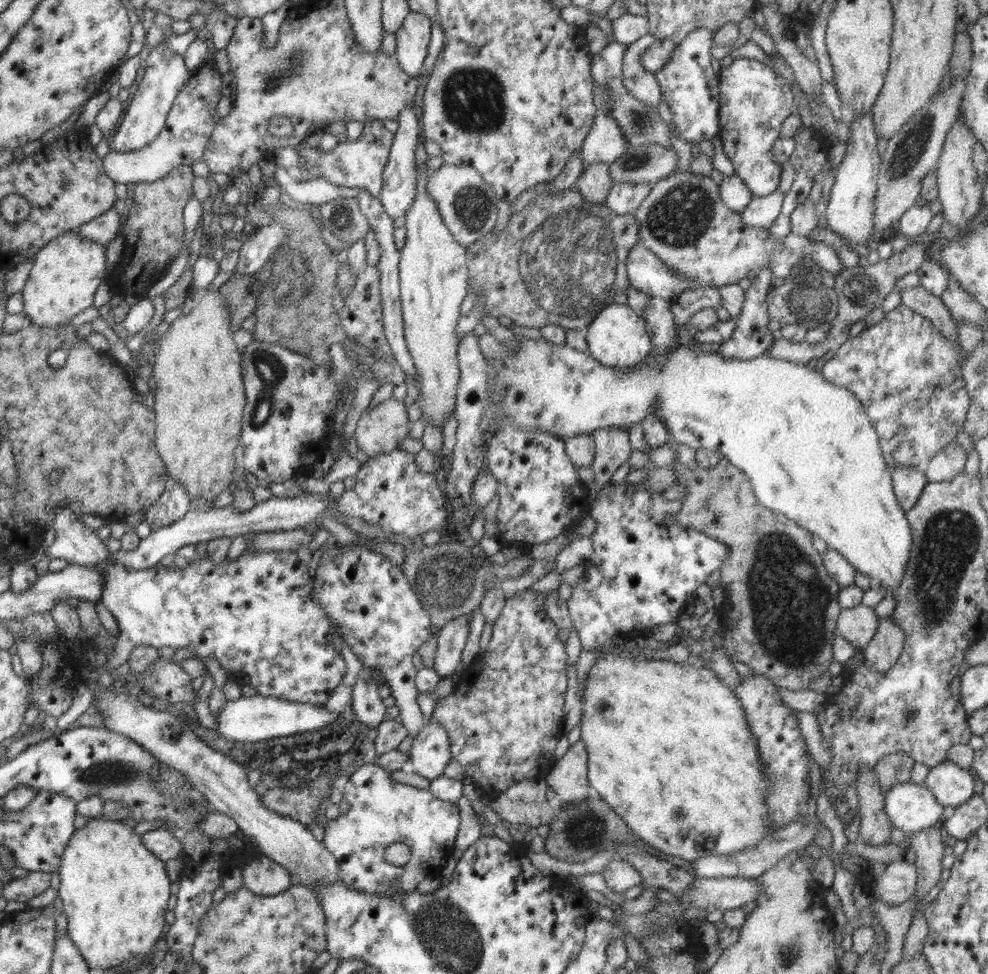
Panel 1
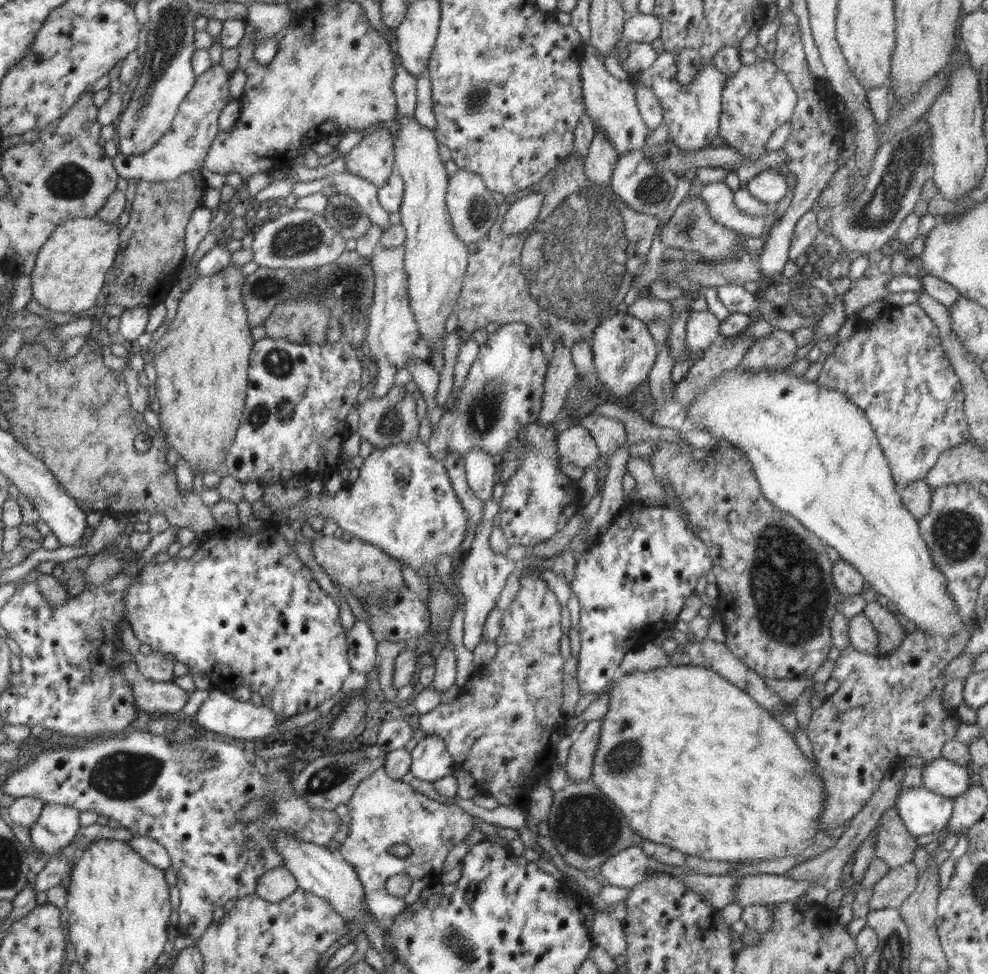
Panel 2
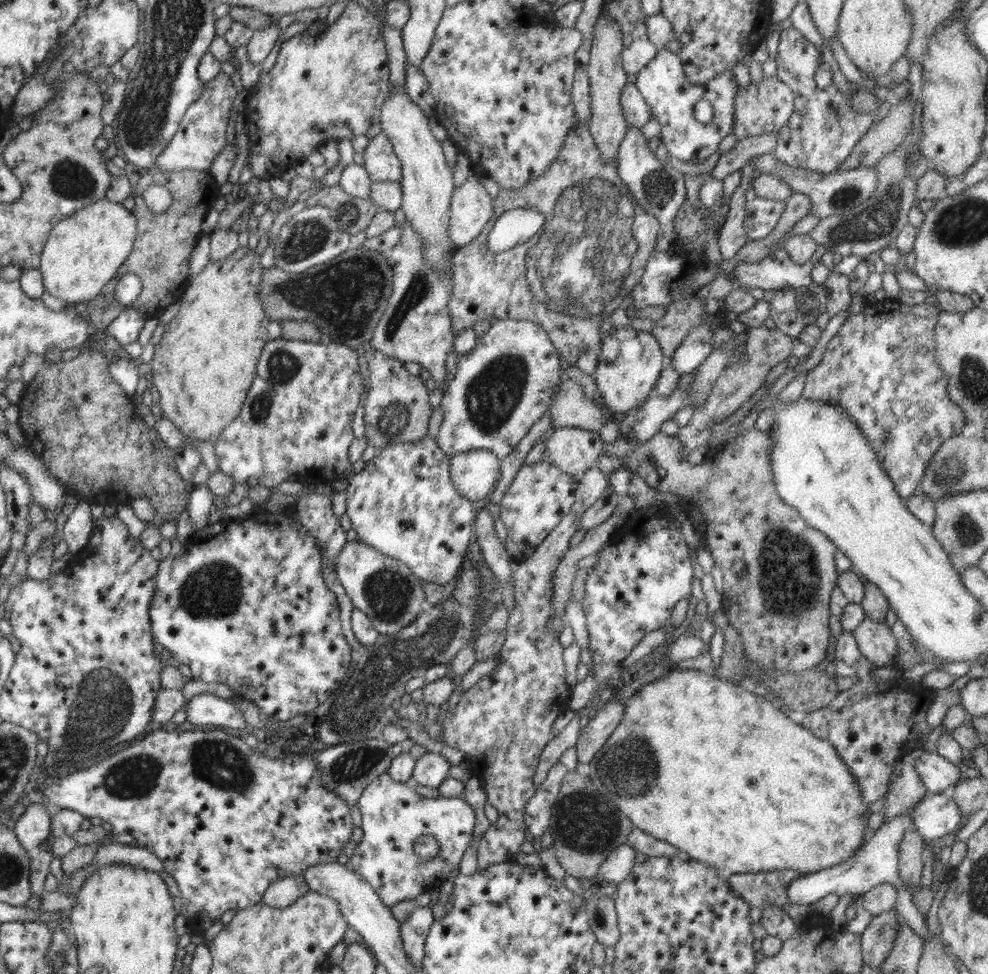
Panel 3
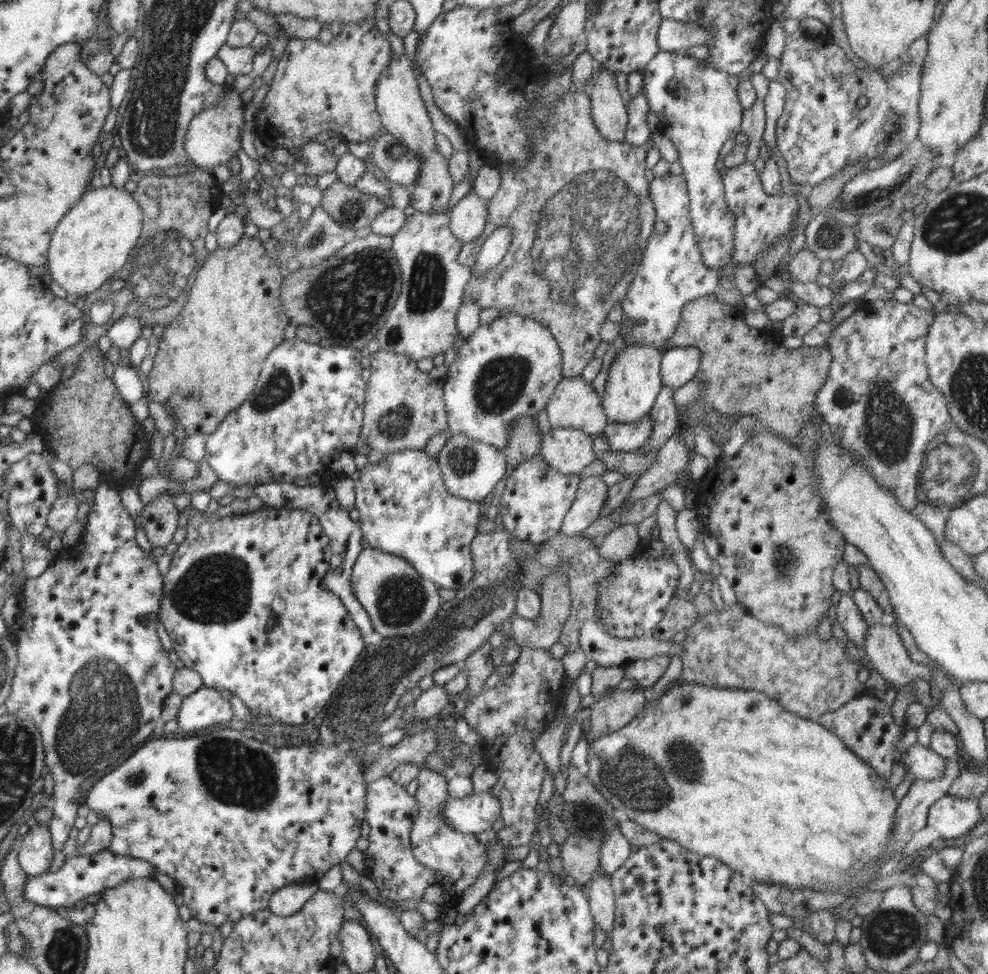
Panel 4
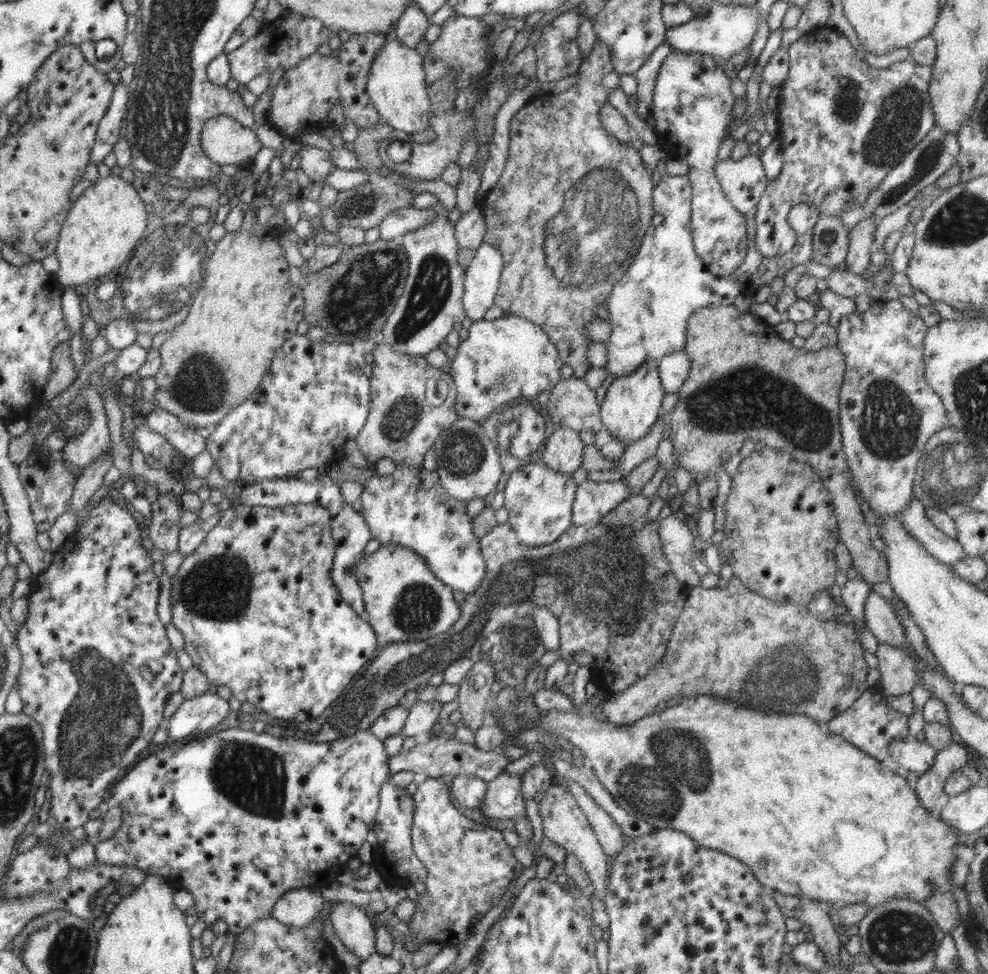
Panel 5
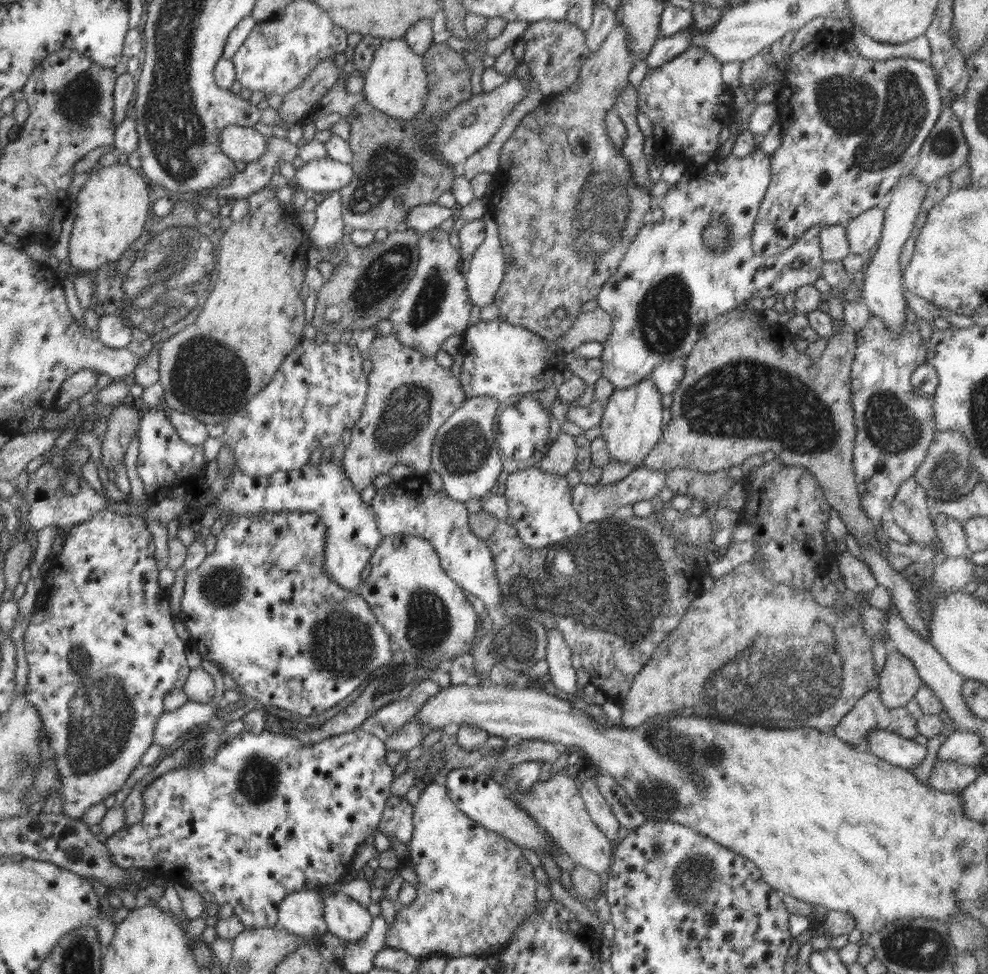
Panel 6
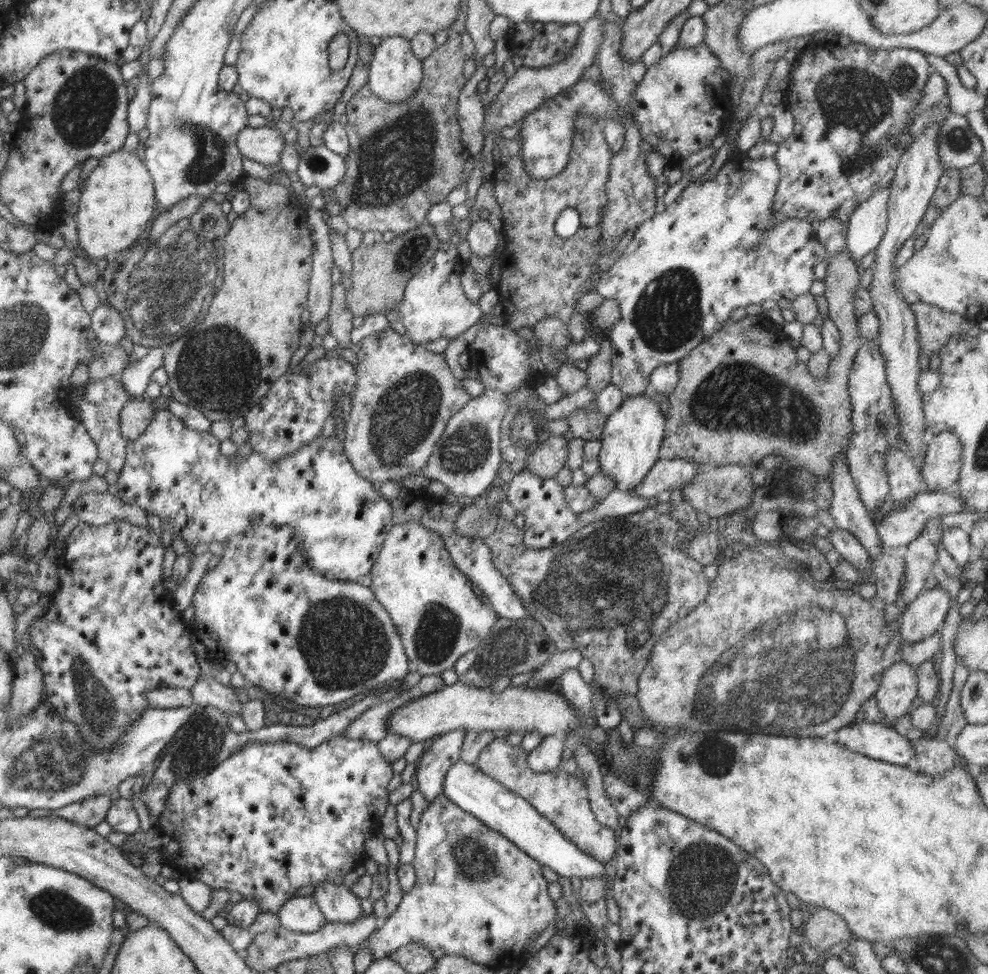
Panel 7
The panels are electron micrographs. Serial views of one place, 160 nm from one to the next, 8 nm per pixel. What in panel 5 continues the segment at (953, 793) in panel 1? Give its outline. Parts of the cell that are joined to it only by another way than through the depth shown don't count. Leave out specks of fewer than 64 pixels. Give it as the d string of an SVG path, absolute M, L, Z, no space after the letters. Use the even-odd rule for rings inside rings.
M909 737L892 741L888 745L888 754L898 766L906 769L907 772L916 772L920 776L932 768L937 751L928 744L922 744Z

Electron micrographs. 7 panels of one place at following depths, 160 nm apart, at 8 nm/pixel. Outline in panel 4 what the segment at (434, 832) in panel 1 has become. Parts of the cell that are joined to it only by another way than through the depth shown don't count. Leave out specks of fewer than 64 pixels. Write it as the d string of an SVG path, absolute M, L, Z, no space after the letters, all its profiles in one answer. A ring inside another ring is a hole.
M381 777L368 783L366 796L365 819L370 826L370 835L368 836L370 846L363 852L366 874L384 898L393 900L394 903L400 902L400 900L420 901L426 887L437 882L437 876L434 871L426 868L414 858L410 848L409 834L415 818L419 815L419 806L415 796L409 795L404 787L395 784L389 777ZM491 789L459 799L449 796L443 806L443 818L456 832L476 835L490 830L494 821L501 819L501 806Z

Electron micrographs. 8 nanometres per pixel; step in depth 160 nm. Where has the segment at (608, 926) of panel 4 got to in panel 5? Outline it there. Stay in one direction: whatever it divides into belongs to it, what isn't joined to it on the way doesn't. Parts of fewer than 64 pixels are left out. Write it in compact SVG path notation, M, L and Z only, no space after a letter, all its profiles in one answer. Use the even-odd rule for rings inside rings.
M556 780L551 787L540 797L540 816L542 818L543 833L546 839L562 846L568 854L573 854L579 858L583 867L588 873L592 886L594 886L594 896L604 901L609 883L608 856L594 831L590 826L587 816L581 811L577 800L569 789L560 780Z

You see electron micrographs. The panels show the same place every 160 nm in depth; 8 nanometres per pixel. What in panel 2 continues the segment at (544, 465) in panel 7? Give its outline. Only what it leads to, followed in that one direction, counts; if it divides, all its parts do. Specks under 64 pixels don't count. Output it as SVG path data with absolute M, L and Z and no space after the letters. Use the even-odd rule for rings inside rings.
M578 424L557 435L557 453L564 460L582 469L594 467L599 448L589 430Z

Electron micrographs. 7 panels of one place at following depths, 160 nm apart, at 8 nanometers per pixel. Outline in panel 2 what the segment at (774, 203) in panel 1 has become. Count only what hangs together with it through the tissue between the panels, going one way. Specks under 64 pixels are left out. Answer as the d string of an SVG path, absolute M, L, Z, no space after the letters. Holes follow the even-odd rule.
M724 181L700 185L698 194L716 224L728 226L748 237L768 240L771 226L775 224L774 205L768 204L770 211L759 217L746 214L733 203L732 189Z

